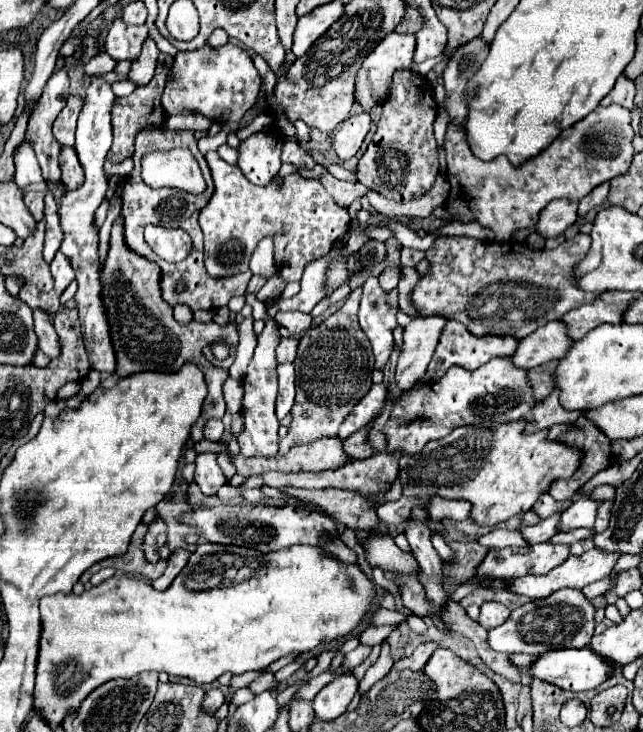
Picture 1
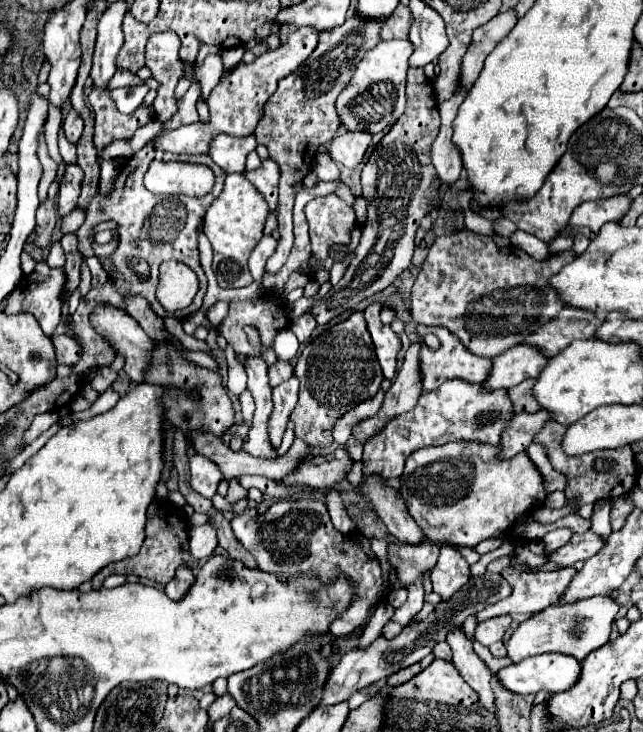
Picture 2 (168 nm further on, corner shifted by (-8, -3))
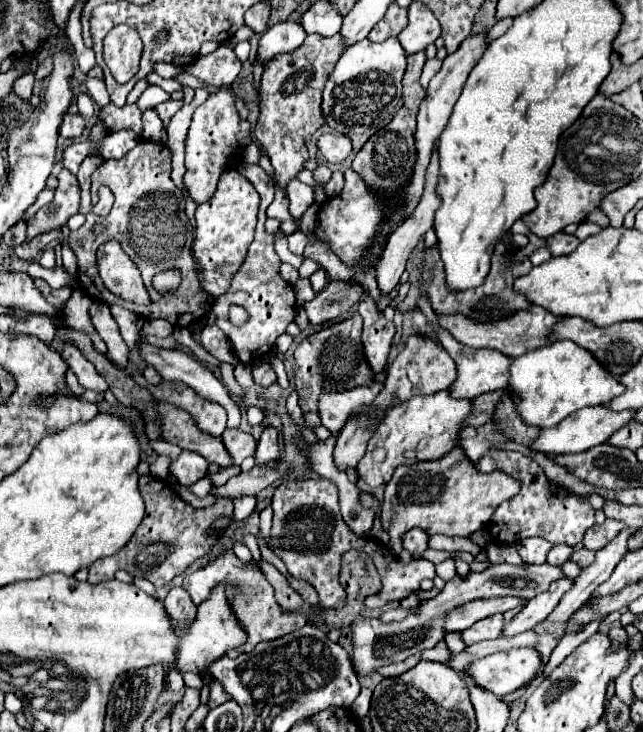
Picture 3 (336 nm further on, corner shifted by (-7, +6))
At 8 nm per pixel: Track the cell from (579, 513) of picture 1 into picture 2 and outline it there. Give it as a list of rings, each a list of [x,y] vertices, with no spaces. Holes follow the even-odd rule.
[[[555,529],[555,531],[551,531],[549,535],[545,535],[545,537],[543,537],[545,551],[549,553],[549,551],[553,551],[553,549],[557,549],[557,547],[565,545],[565,543],[569,543],[573,535],[575,535],[575,533],[573,533],[571,529]]]

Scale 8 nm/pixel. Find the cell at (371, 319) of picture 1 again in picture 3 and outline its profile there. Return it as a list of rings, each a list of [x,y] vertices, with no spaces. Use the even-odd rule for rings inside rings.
[[[364,298],[360,302],[360,316],[364,318],[364,330],[362,330],[364,358],[370,370],[378,374],[384,370],[390,352],[390,342],[396,330],[390,320],[386,320],[382,314],[376,312],[376,304],[372,298]]]

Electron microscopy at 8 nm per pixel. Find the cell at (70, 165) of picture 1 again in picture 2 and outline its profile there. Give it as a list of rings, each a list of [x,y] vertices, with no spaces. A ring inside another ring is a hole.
[[[67,165],[63,181],[59,185],[59,195],[57,195],[59,213],[63,217],[77,207],[77,199],[79,199],[79,193],[81,193],[81,183],[83,183],[83,169],[79,165]]]

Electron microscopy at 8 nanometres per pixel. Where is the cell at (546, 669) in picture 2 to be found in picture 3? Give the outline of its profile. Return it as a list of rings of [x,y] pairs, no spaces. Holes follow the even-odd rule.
[[[514,648],[490,654],[472,662],[466,668],[472,684],[496,694],[506,696],[516,688],[530,682],[540,666],[540,656],[532,648]]]

